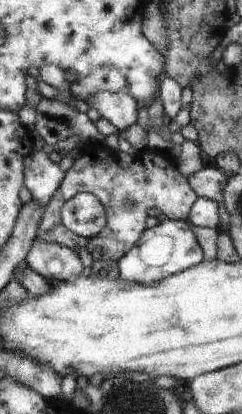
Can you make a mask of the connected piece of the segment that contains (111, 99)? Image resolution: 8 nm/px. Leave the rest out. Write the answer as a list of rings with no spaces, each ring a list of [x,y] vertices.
[[[102,92],[96,97],[90,97],[87,102],[101,113],[101,118],[106,118],[114,124],[118,132],[134,126],[138,120],[139,104],[130,94]]]

